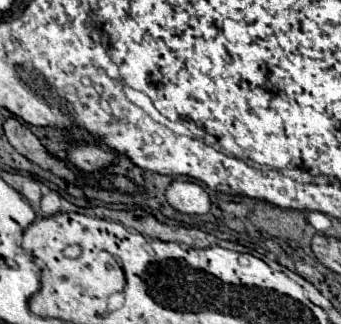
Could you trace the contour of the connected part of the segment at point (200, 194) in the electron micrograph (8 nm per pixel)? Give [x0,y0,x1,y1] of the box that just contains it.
[166,180,210,214]

